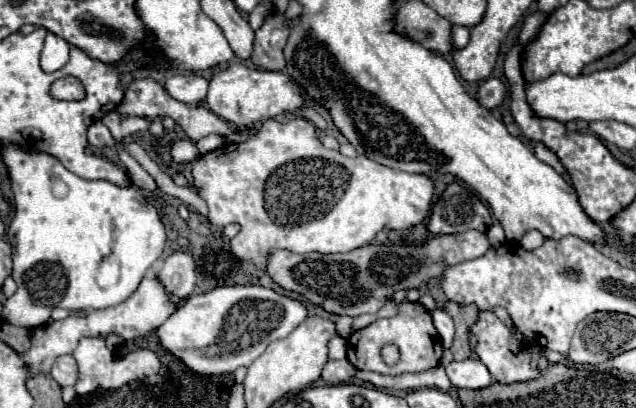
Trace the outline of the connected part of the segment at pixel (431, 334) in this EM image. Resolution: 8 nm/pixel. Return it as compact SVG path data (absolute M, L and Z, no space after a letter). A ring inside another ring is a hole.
M401 301L399 303L399 315L397 317L377 319L369 327L353 331L351 337L347 339L347 345L349 345L349 361L357 369L375 371L375 373L383 373L383 375L399 375L399 373L415 373L415 371L433 369L433 367L439 365L441 351L443 351L437 329L435 329L433 319L431 319L431 313L421 303L411 303L411 301ZM385 343L399 345L401 359L399 359L397 365L385 365L383 363L383 359L379 355L379 349Z

